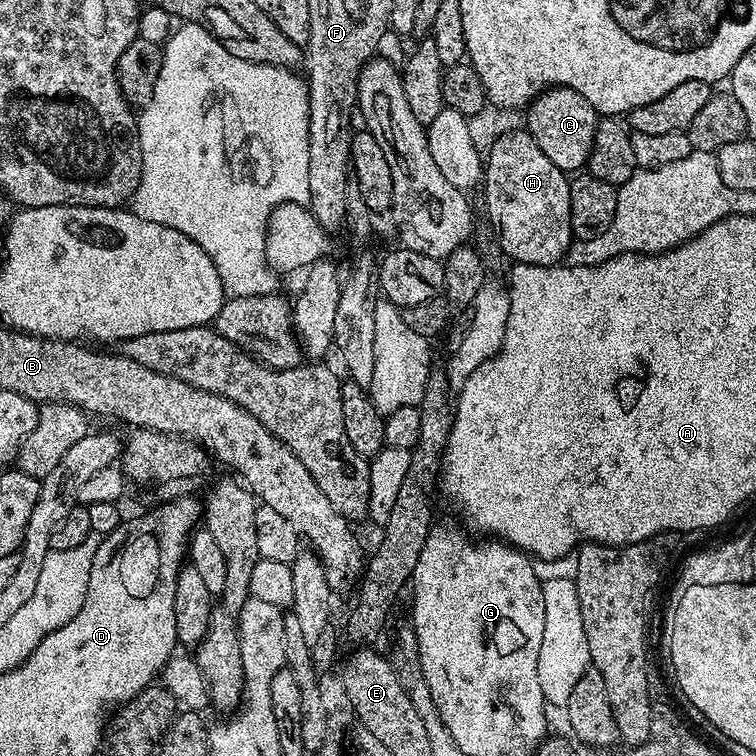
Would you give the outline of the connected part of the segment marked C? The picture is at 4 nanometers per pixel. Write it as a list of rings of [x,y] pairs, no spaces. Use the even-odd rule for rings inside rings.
[[[549,87],[528,105],[526,109],[528,124],[526,130],[538,142],[538,150],[554,162],[565,174],[576,174],[587,165],[590,150],[594,146],[594,134],[598,114],[582,94],[569,88]]]

